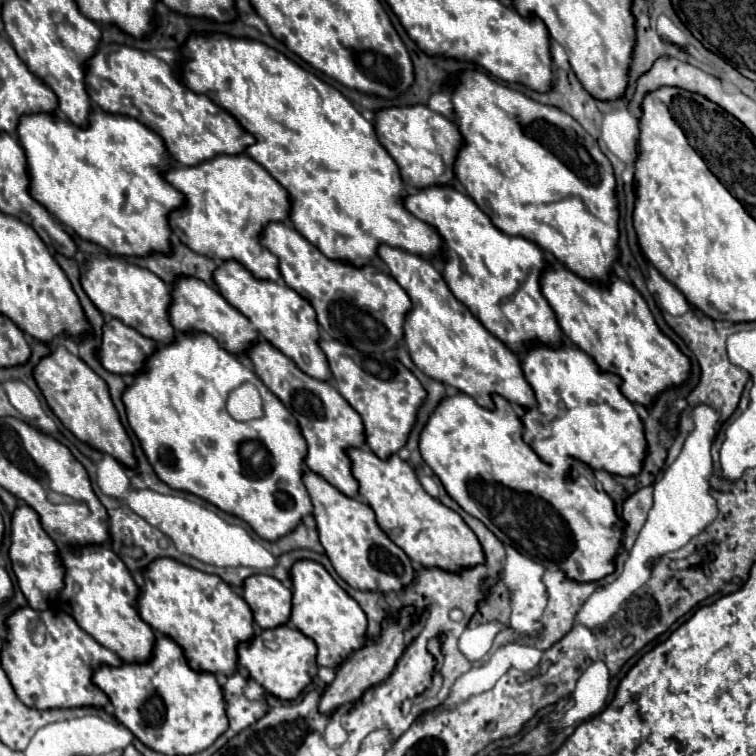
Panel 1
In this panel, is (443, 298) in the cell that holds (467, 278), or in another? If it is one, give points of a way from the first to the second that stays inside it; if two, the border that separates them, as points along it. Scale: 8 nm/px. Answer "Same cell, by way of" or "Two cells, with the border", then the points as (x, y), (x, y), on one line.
Two cells, with the border (439, 266), (444, 282), (454, 293), (454, 296), (461, 300), (462, 304), (465, 304), (470, 309), (470, 312), (509, 348)

